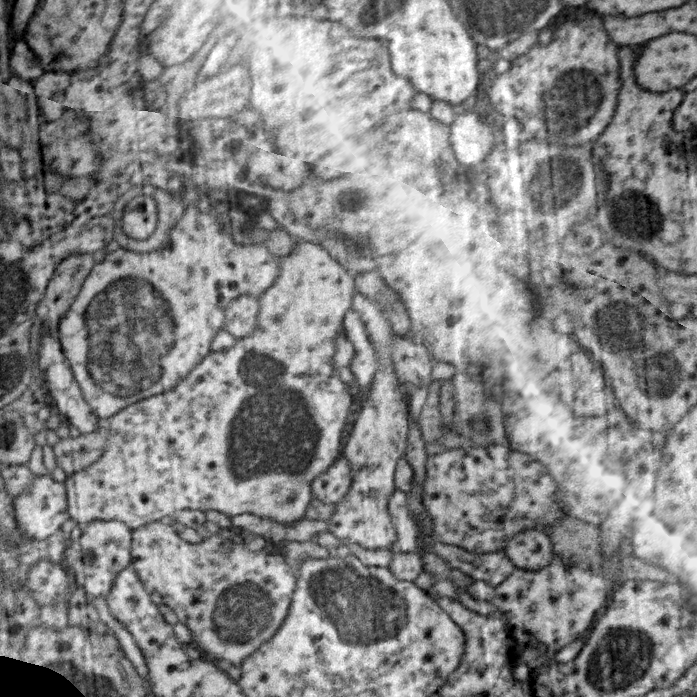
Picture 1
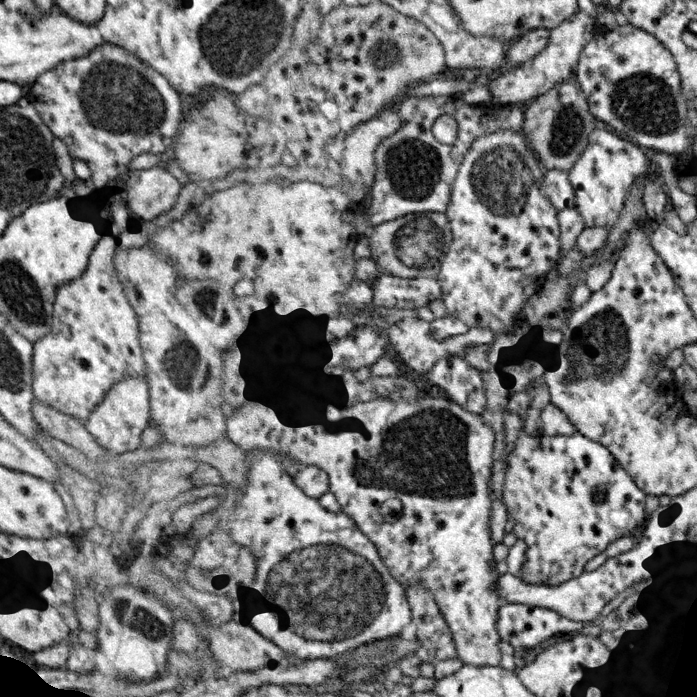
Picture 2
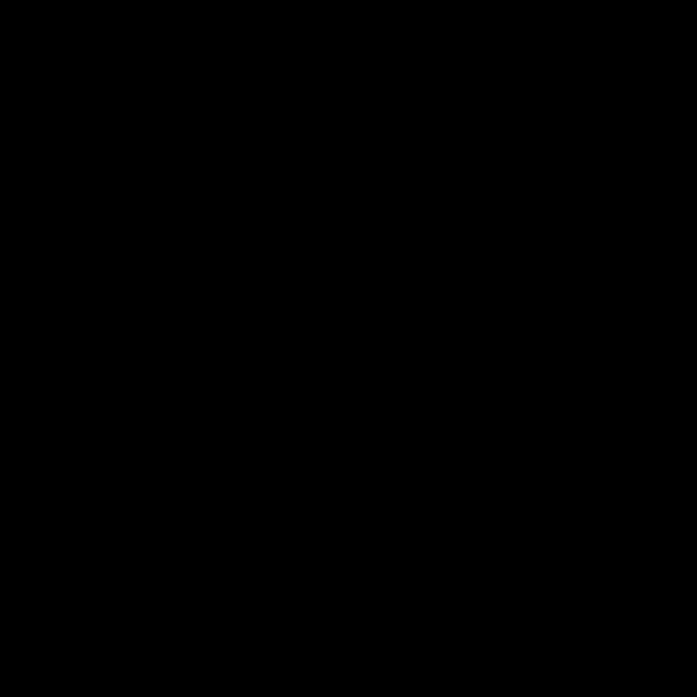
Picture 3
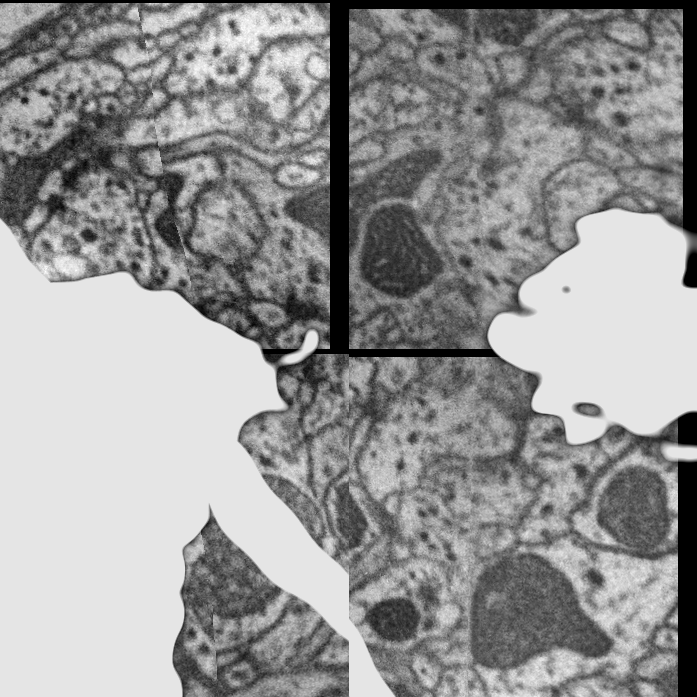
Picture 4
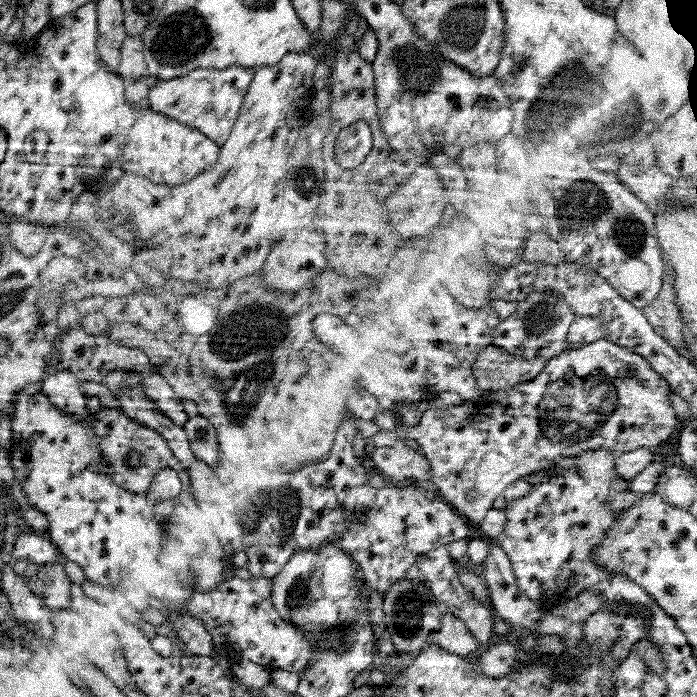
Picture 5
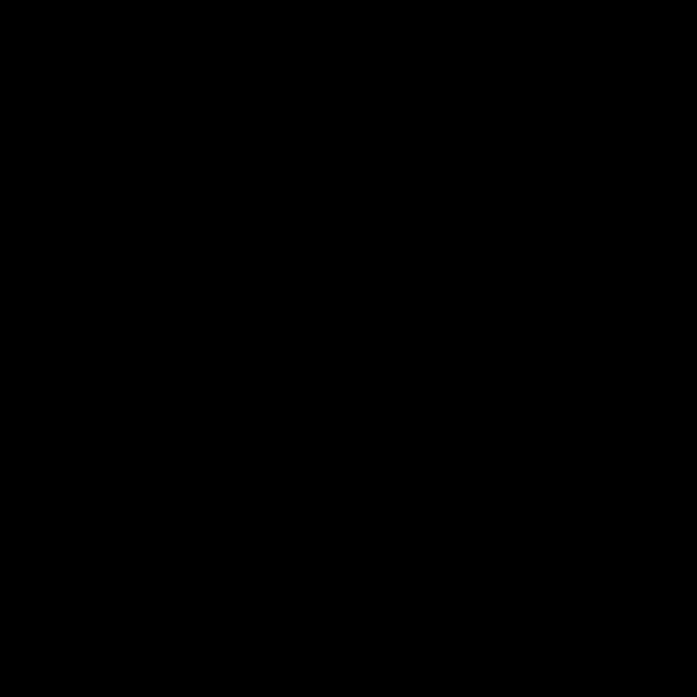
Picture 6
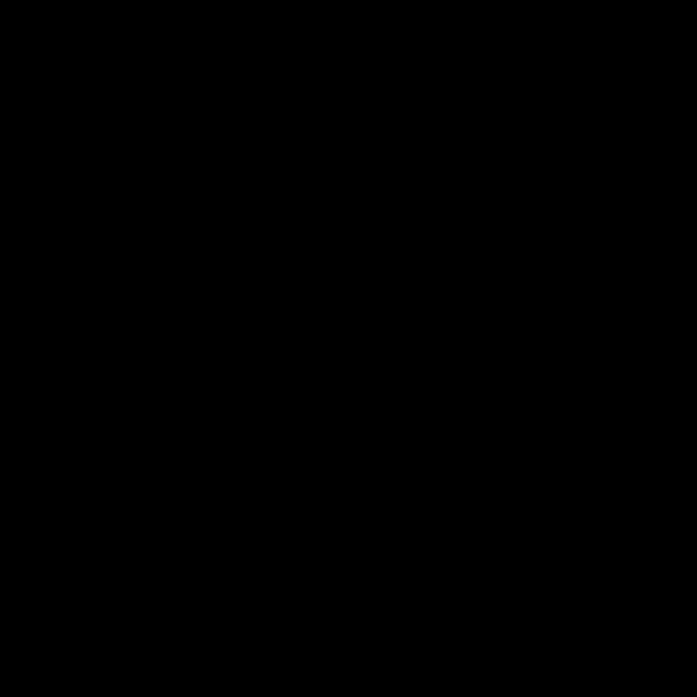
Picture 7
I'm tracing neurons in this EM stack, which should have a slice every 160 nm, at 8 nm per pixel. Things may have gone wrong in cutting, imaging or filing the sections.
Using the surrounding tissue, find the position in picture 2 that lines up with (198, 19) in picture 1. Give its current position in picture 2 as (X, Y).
(16, 481)

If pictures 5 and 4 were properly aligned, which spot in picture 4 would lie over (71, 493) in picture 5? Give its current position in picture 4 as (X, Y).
(256, 36)

